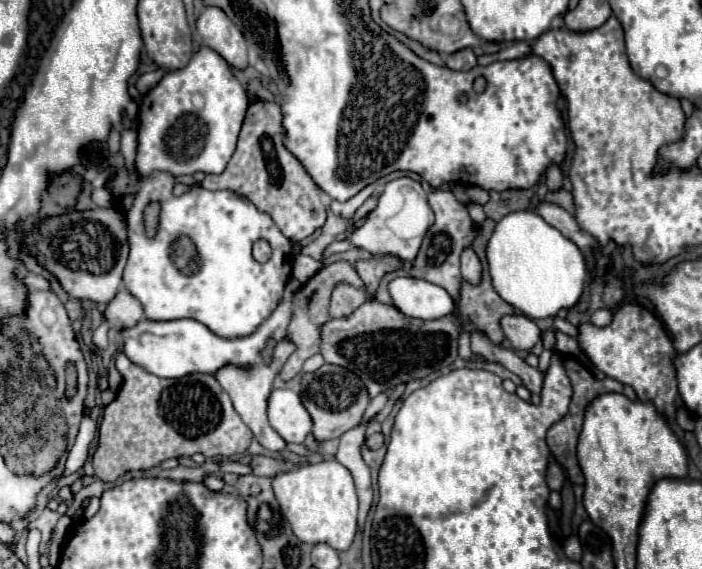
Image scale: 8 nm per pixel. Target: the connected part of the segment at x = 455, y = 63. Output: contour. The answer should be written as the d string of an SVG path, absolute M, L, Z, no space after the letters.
M462 49L462 51L456 51L456 53L448 55L446 65L450 69L456 69L456 71L468 71L476 65L476 55L472 53L472 49Z

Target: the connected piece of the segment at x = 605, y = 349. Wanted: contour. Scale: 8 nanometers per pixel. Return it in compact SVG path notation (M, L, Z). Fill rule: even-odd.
M624 303L614 311L614 321L608 327L596 327L592 323L578 325L576 341L602 373L630 385L638 399L652 401L656 409L666 415L666 419L676 417L676 409L682 405L672 367L676 349L664 323L658 315L654 315L654 311L638 303Z

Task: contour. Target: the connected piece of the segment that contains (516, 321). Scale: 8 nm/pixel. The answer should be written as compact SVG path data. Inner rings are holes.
M520 313L504 315L500 325L502 325L502 331L504 331L506 339L510 341L510 345L514 349L532 349L534 343L542 335L538 325L532 319L528 319L526 315L520 315Z

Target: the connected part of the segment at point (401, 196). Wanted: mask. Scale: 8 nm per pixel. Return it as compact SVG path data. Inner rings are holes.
M400 177L400 179L386 183L386 189L378 201L378 207L368 215L366 223L360 229L356 229L350 235L350 239L334 241L324 251L324 257L332 255L332 253L342 253L342 251L348 251L354 247L362 247L374 255L376 253L378 255L396 255L396 257L412 263L416 259L420 243L434 219L428 199L424 195L426 195L426 191L422 189L422 185L410 177Z

